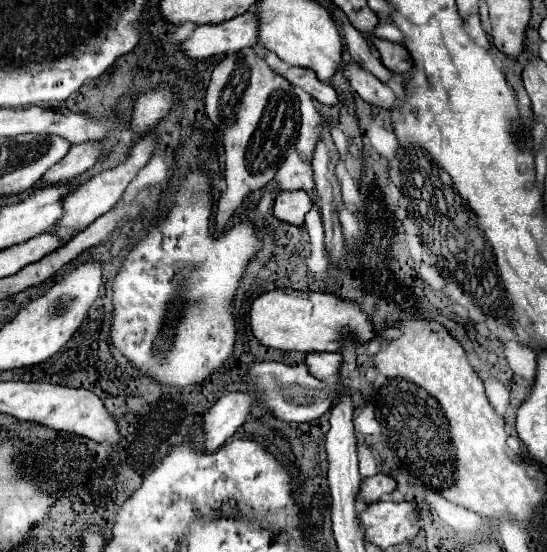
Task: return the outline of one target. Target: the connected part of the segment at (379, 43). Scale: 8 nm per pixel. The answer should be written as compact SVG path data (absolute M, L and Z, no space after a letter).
M371 38L371 44L379 52L383 66L389 68L391 72L401 74L401 72L407 72L411 68L411 56L401 44L389 42L383 38Z

